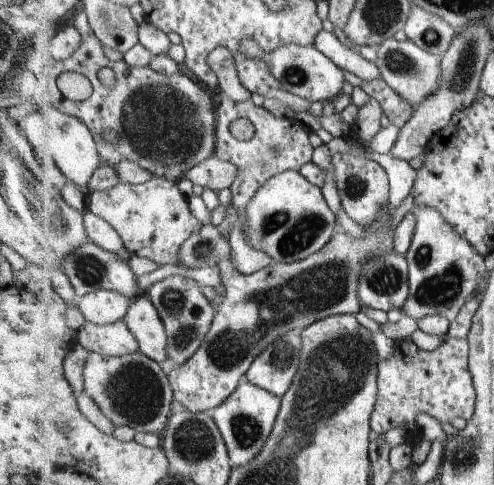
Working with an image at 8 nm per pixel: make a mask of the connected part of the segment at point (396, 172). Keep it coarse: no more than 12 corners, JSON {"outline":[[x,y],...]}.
{"outline":[[373,151],[389,178],[389,204],[396,210],[413,192],[419,170],[392,153]]}

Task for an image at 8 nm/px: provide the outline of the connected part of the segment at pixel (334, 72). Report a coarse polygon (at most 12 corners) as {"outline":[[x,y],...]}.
{"outline":[[314,45],[265,61],[287,92],[311,103],[342,95],[343,69]]}

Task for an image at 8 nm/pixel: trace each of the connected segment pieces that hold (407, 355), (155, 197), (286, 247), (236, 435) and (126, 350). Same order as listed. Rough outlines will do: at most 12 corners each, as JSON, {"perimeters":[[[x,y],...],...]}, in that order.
{"perimeters":[[[411,338],[379,360],[372,432],[476,412],[467,338]],[[177,182],[89,188],[131,256],[181,265],[202,225]],[[282,170],[247,206],[249,246],[277,263],[339,231],[321,188]],[[245,378],[211,412],[232,468],[251,464],[276,427],[281,397]],[[86,321],[77,341],[88,352],[123,357],[140,351],[124,321]]]}

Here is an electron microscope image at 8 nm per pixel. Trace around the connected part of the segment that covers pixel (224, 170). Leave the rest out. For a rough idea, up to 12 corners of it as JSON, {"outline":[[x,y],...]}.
{"outline":[[212,155],[183,178],[217,194],[231,189],[237,166]]}

